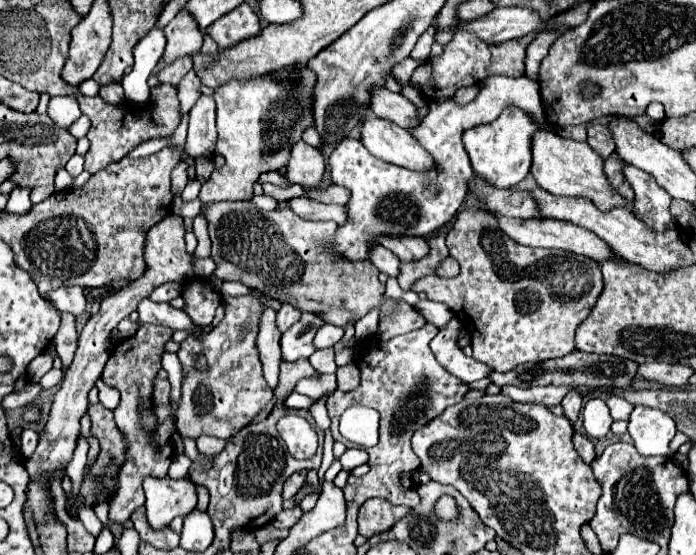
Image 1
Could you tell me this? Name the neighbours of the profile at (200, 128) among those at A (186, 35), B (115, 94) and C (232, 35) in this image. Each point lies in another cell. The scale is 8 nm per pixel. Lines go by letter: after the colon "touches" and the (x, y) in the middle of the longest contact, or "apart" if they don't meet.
A: apart
B: apart
C: apart

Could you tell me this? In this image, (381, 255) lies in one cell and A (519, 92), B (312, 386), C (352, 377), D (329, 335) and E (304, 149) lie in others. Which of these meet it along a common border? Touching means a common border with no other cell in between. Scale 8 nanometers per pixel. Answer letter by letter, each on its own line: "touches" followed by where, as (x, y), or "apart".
A: touches (369, 249)
B: apart
C: apart
D: apart
E: apart

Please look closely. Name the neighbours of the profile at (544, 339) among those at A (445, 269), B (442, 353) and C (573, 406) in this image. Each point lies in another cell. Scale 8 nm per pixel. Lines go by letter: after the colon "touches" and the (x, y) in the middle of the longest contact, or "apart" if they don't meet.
A: touches (458, 270)
B: touches (483, 362)
C: apart

